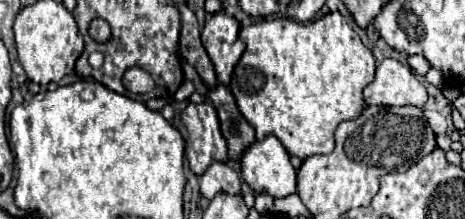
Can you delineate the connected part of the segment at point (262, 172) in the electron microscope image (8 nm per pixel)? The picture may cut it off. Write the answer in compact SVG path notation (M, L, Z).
M276 136L254 142L242 156L242 176L256 194L286 198L296 194L296 170Z

